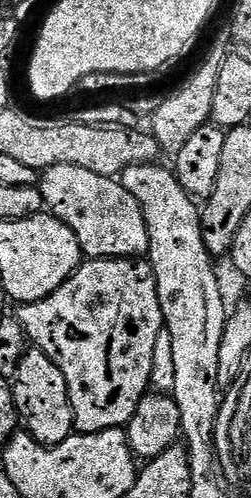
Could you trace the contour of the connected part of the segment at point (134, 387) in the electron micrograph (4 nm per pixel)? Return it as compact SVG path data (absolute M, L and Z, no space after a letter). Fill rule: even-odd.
M84 259L78 270L60 288L53 290L53 294L32 304L18 305L17 319L28 341L41 349L61 370L61 374L65 374L76 433L104 432L126 426L141 398L148 395L151 388L153 350L157 350L157 338L165 330L157 278L146 259Z

